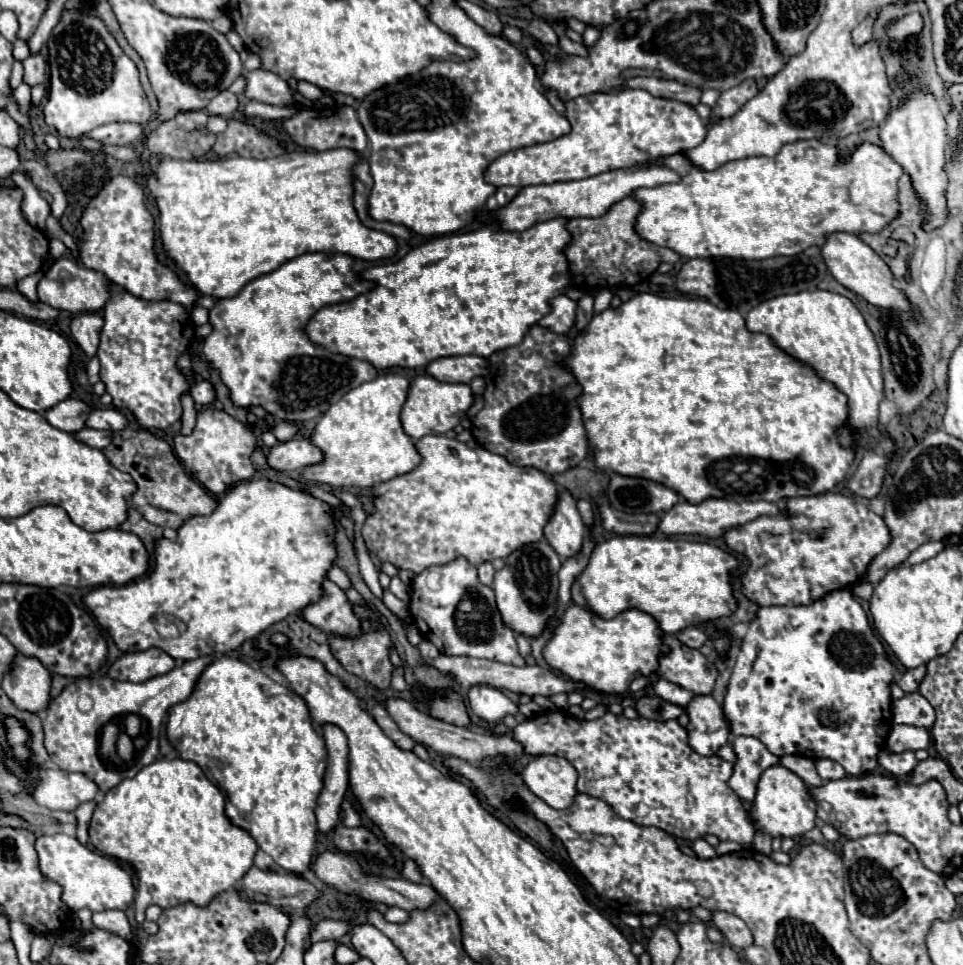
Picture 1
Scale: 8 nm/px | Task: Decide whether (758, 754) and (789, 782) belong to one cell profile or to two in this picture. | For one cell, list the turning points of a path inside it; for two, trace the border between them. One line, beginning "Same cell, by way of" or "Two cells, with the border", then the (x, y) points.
Two cells, with the border (751, 802), (754, 802), (757, 793), (758, 781), (760, 780), (762, 773), (766, 769), (768, 769), (768, 767), (773, 767), (774, 765), (781, 764)

